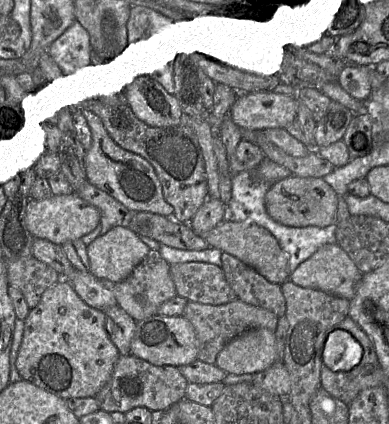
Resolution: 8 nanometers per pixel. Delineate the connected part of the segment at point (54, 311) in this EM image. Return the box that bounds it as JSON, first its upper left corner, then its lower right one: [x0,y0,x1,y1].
[16,279,120,397]

